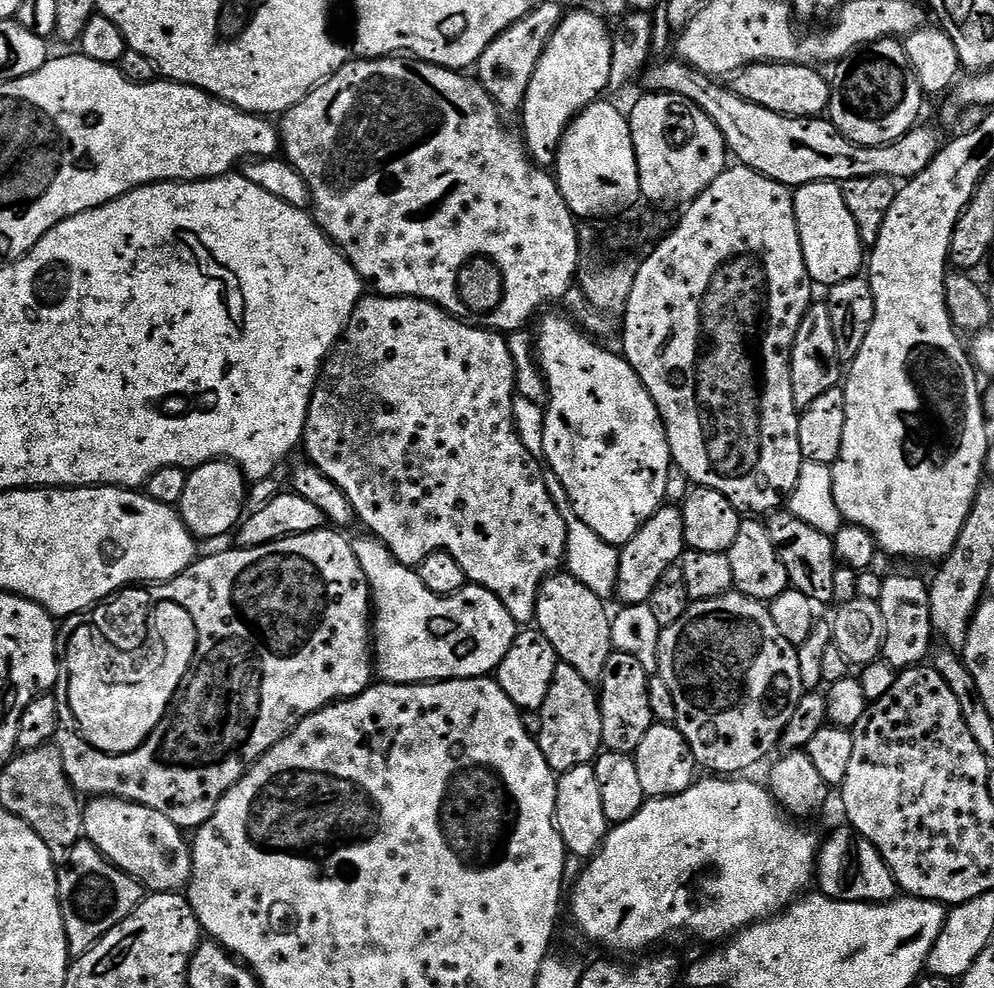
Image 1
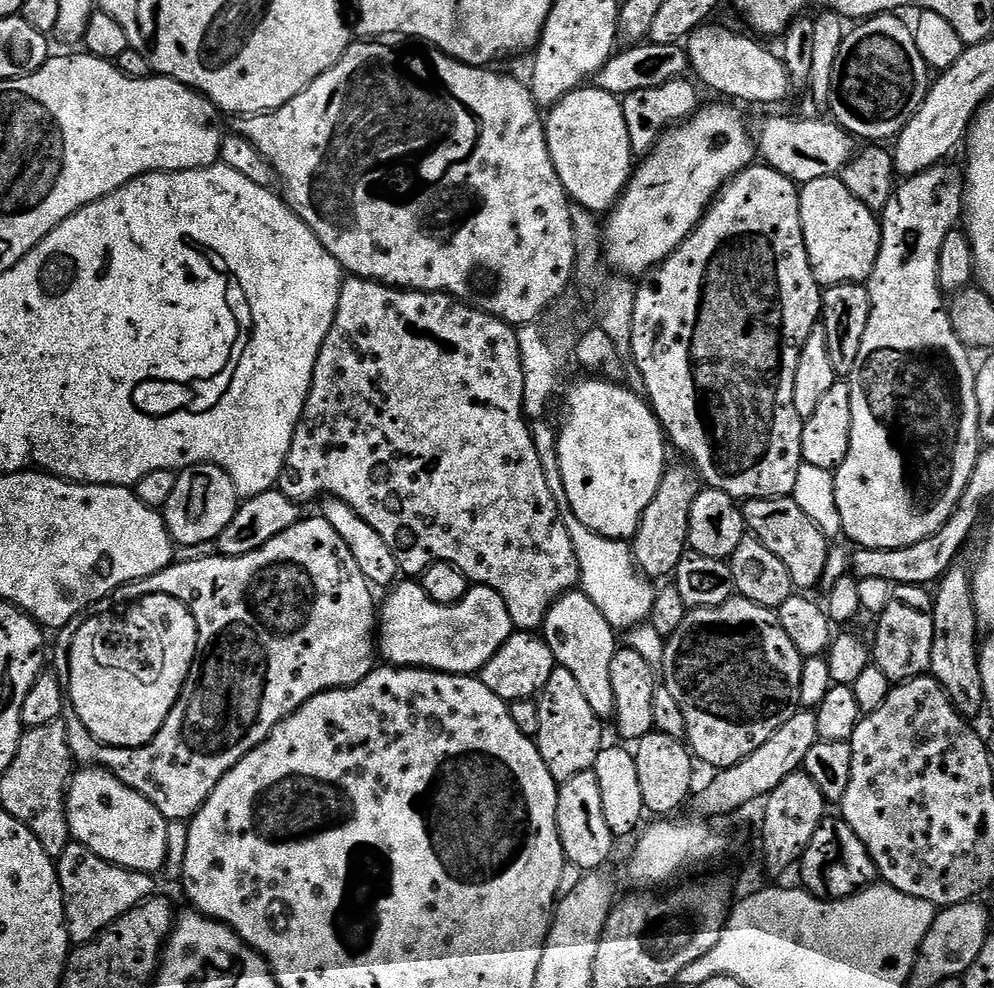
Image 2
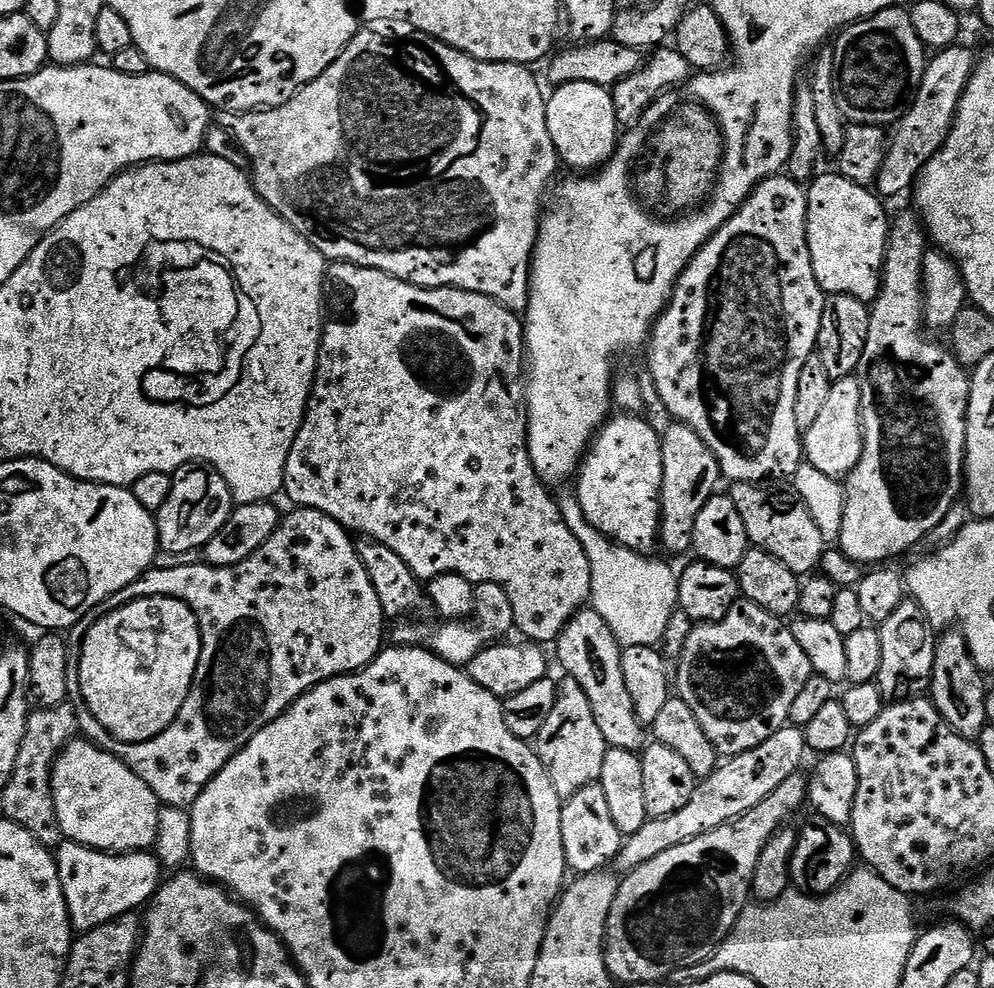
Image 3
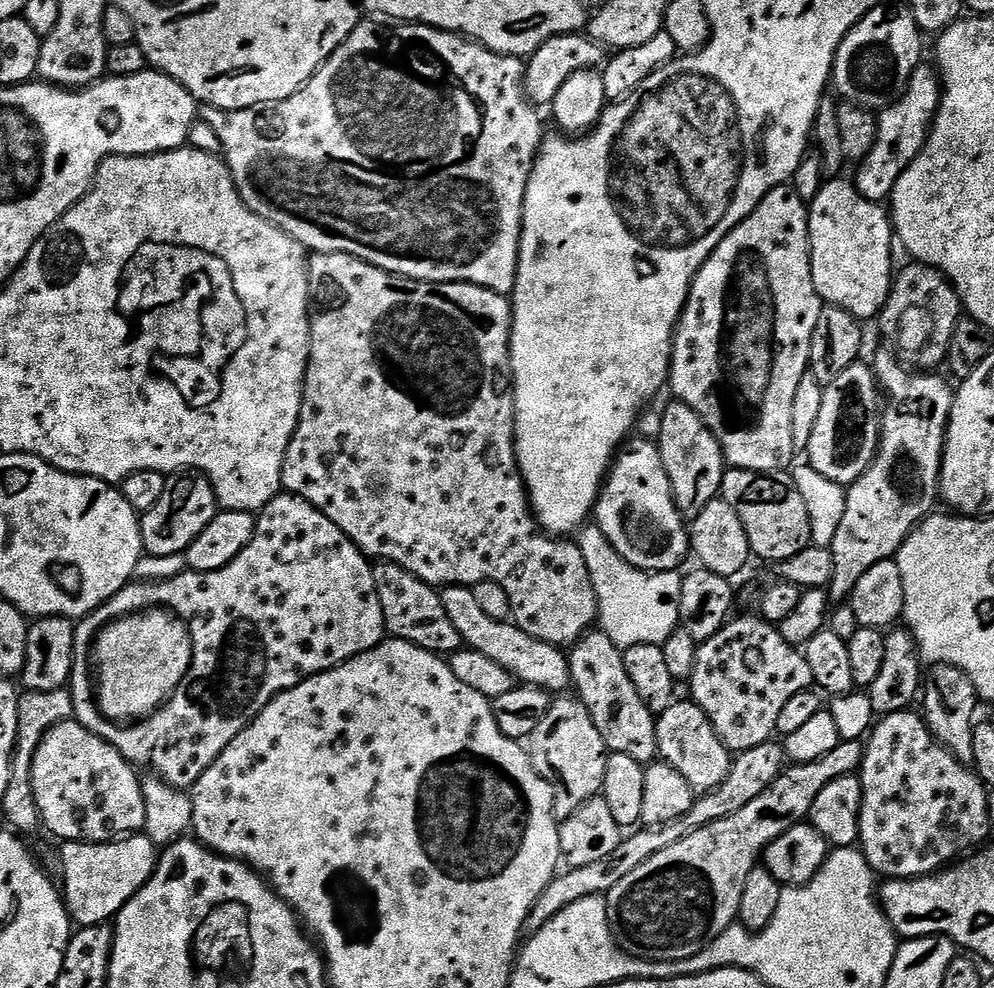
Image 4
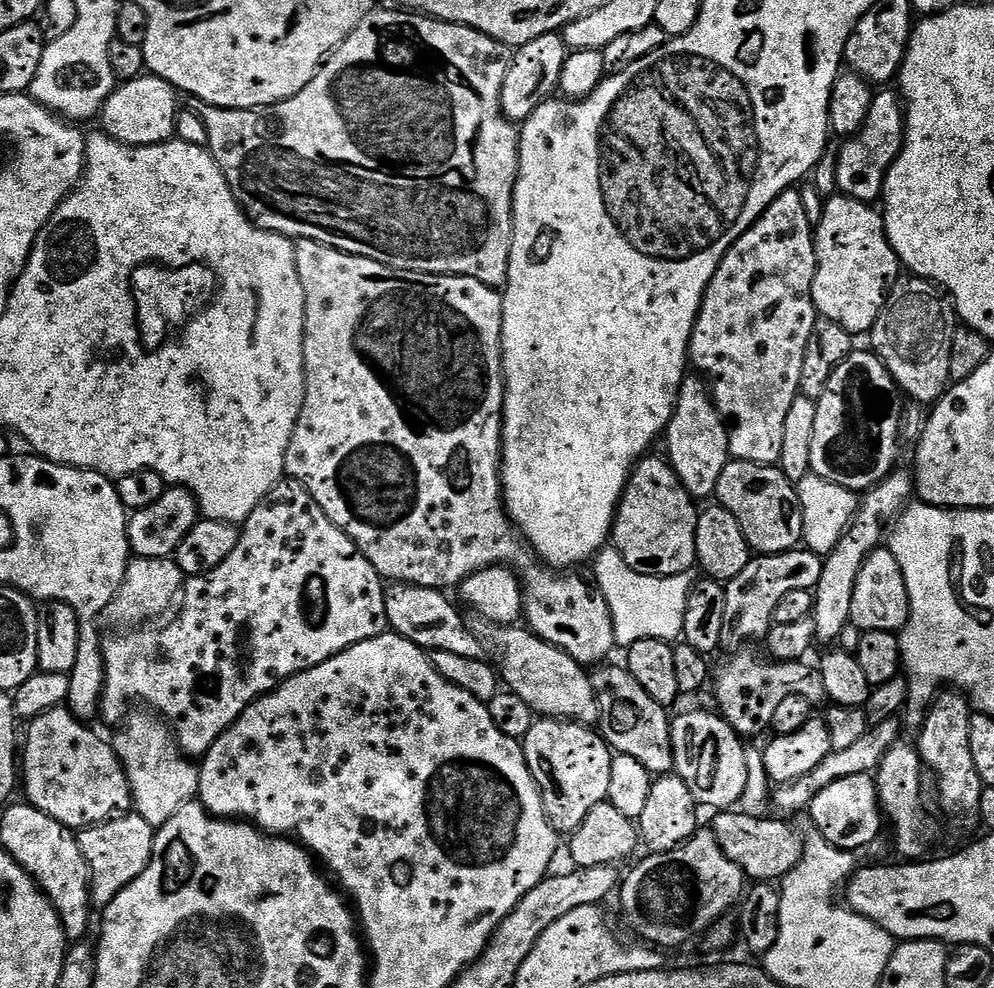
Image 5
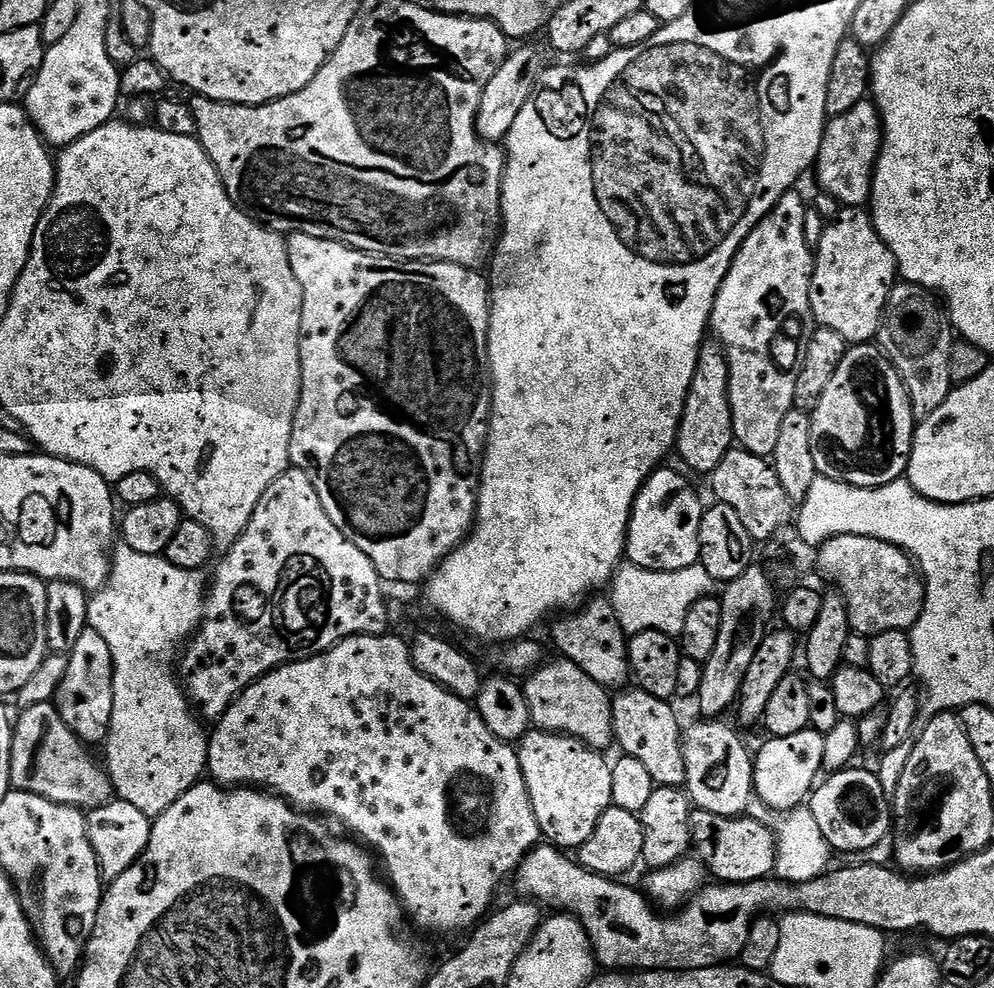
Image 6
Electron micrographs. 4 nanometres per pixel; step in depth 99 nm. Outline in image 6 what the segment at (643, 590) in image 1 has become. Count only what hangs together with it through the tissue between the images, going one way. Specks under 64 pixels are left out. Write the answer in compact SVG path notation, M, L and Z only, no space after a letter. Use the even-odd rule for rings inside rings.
M708 338L700 345L698 366L694 366L694 378L686 394L675 451L682 462L686 462L689 473L711 474L733 448L735 439L734 418L730 410L730 366L724 357L724 349L715 339Z

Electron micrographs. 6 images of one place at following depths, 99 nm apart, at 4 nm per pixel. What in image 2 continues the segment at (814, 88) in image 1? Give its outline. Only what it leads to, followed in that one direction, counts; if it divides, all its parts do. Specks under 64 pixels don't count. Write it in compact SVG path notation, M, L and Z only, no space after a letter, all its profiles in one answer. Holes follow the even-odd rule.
M708 27L694 29L686 41L688 67L701 85L704 83L710 91L717 92L720 95L717 97L732 102L745 100L748 104L780 104L787 98L788 91L793 91L794 85L783 59L777 53L775 56L770 49L763 48L759 39L751 35L739 36L728 28Z

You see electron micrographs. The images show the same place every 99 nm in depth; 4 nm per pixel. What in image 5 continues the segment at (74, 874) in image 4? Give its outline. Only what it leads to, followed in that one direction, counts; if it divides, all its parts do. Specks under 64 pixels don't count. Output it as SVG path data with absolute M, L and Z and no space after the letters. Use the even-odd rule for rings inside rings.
M120 814L103 824L95 824L93 828L85 828L79 833L80 850L88 867L88 895L97 909L103 910L146 866L154 850L156 829L146 822L146 818L135 814Z

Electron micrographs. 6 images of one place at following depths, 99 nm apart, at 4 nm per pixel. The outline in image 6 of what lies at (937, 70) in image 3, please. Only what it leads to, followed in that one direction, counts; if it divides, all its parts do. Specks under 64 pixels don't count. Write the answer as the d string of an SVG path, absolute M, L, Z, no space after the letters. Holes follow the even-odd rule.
M871 99L858 102L846 114L831 117L824 126L822 146L814 165L819 191L830 194L843 207L863 209L872 199L872 171L883 142L884 123Z

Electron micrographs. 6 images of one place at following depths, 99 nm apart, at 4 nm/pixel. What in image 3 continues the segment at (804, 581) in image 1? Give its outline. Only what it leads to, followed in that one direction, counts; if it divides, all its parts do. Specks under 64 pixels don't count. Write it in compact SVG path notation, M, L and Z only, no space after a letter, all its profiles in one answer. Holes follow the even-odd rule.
M760 484L731 485L730 495L742 522L746 525L749 545L770 553L778 558L792 573L801 578L815 573L820 566L820 558L826 551L826 542L810 518L810 510L796 491L775 492L775 487ZM808 572L808 573L807 573Z

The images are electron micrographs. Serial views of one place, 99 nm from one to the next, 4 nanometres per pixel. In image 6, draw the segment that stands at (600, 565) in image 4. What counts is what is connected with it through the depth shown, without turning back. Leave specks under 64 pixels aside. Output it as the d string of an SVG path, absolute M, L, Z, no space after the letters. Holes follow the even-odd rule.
M625 563L616 569L610 585L610 599L629 637L642 630L662 630L666 634L679 637L686 623L686 614L690 606L702 598L713 595L714 581L702 567L674 570L673 572L655 572L642 570L638 566ZM612 592L612 593L611 593Z

